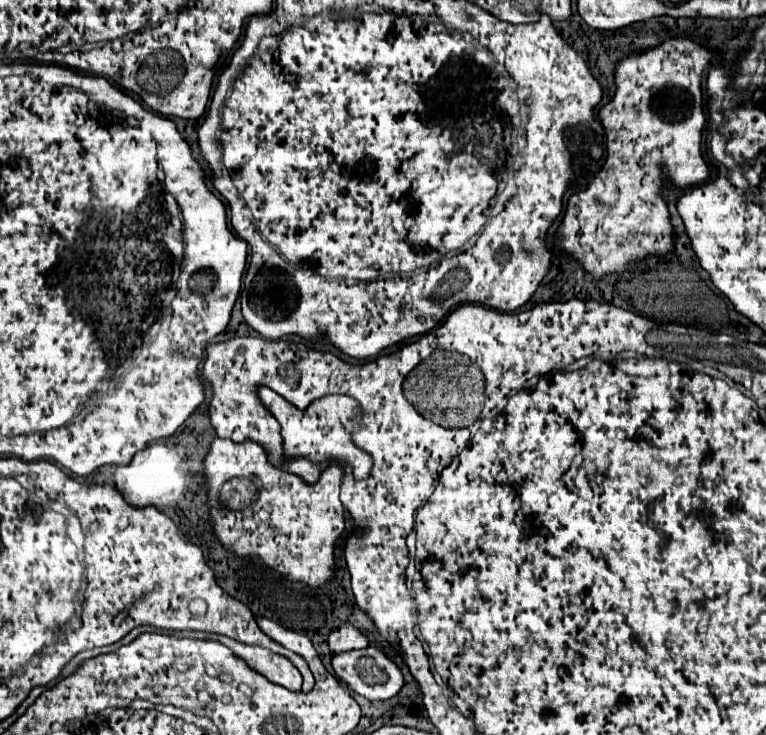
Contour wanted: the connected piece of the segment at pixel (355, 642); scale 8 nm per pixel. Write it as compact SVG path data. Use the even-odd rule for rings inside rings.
M340 626L336 628L330 638L330 652L332 654L340 654L340 652L350 652L350 650L360 650L368 646L368 640L362 636L362 632L354 626Z

